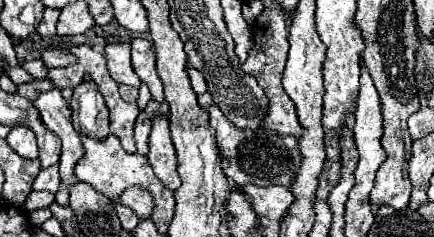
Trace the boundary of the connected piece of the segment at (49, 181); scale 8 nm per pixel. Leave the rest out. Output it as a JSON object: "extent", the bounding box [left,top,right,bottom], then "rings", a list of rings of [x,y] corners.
{"extent":[33,165,59,193],"rings":[[[51,165],[47,169],[43,169],[35,181],[33,181],[33,189],[35,191],[49,191],[49,193],[57,193],[59,189],[59,171],[57,171],[57,165]]]}

